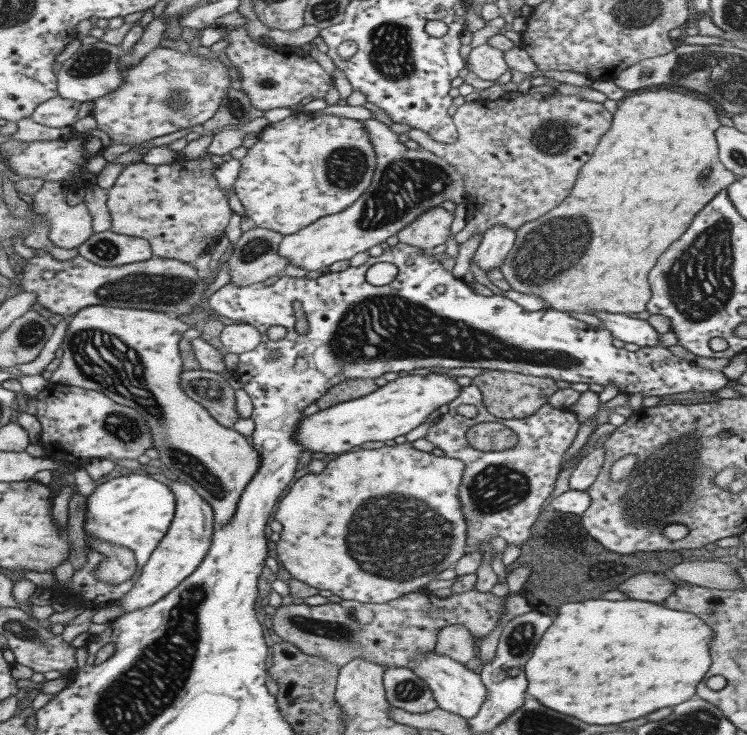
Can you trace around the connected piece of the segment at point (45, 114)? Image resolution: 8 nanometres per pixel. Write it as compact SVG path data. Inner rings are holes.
M55 96L39 104L32 113L31 119L50 128L71 126L72 122L77 120L76 114L81 103Z

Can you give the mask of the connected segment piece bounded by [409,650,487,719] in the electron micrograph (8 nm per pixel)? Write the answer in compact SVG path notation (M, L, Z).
M436 650L418 655L410 662L409 668L426 681L437 706L446 712L471 719L478 714L482 703L485 702L487 688L481 681L481 676L448 656L436 655Z

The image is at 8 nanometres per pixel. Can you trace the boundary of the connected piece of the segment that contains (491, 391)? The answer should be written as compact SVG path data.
M492 369L474 377L472 384L480 390L486 411L498 419L524 419L532 416L559 390L555 380L550 377L534 377Z

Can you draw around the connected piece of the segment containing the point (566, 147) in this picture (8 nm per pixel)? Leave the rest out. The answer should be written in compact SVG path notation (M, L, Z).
M552 91L551 98L538 100L531 97L529 94L508 94L496 101L488 101L480 97L480 99L473 101L472 103L464 103L460 106L458 111L453 115L453 123L456 125L459 133L457 141L452 144L436 142L433 138L430 138L430 135L427 132L418 130L417 128L412 128L408 131L408 138L417 142L420 148L447 160L447 162L452 166L455 166L456 171L460 171L460 174L464 177L464 188L469 198L465 201L467 221L463 230L455 235L457 244L461 245L463 242L470 240L470 238L477 234L477 232L483 235L489 228L492 228L497 224L503 224L506 228L511 228L516 231L521 226L525 226L527 222L536 220L537 218L544 216L547 212L553 210L553 208L556 208L571 193L571 188L576 182L576 177L578 177L578 173L580 173L580 168L590 160L600 139L610 130L612 119L613 114L610 113L602 103L594 103L582 97L578 97L578 95L563 95Z

